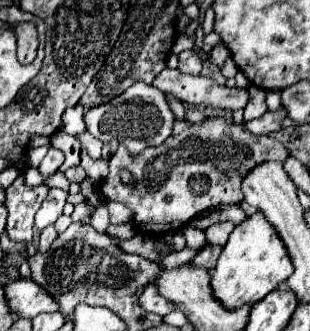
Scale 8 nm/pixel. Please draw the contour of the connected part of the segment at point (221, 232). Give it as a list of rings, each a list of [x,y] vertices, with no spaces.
[[[229,221],[212,225],[205,230],[207,243],[223,247],[227,243],[227,239],[229,239],[229,235],[231,235],[234,228],[235,225]]]

